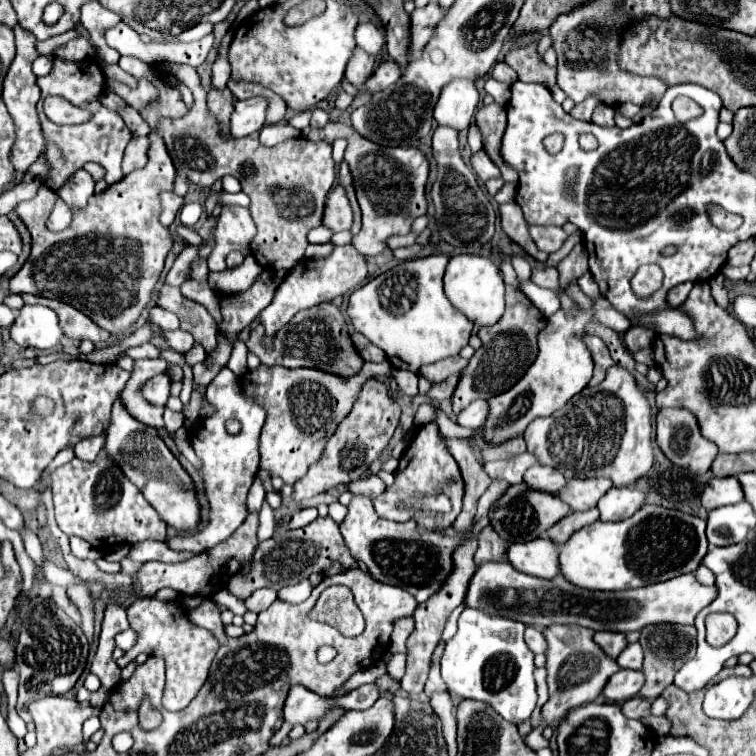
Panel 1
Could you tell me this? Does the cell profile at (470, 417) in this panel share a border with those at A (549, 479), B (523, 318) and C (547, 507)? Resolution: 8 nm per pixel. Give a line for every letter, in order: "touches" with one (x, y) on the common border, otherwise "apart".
A: apart
B: touches (471, 403)
C: apart

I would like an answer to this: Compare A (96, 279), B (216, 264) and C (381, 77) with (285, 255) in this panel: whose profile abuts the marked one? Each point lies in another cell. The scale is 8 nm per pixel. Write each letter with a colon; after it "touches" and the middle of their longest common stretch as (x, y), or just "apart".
A: touches (167, 151)
B: touches (254, 225)
C: apart

